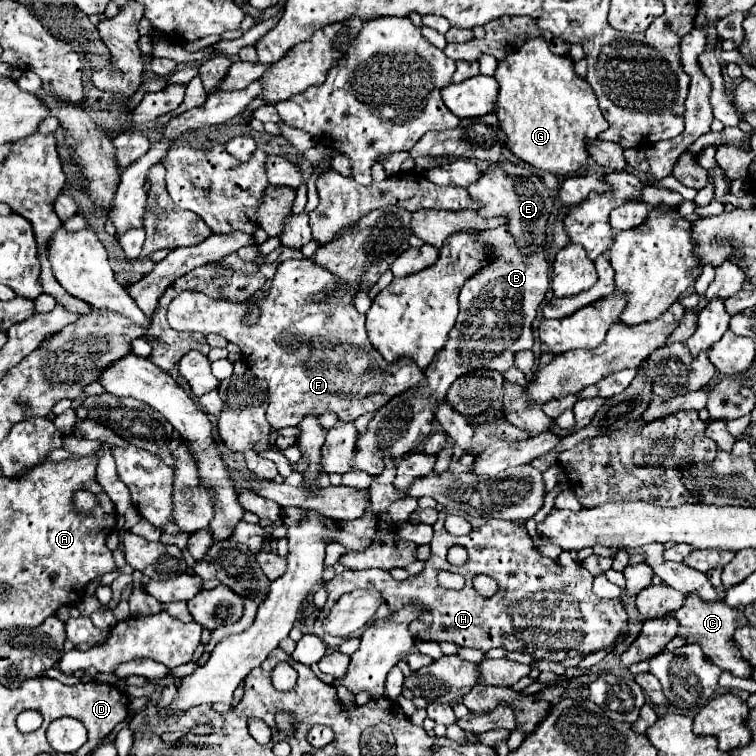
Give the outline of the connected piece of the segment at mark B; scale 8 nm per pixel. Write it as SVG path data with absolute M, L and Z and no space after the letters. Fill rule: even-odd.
M506 226L484 232L478 242L486 248L488 264L462 286L458 322L452 328L446 346L424 370L424 384L414 392L408 390L392 398L374 414L366 434L358 434L358 448L352 460L352 470L378 476L384 470L386 456L400 458L418 450L418 446L424 444L432 432L434 406L440 398L446 396L456 378L476 368L494 368L498 372L506 372L510 366L514 366L514 354L518 350L530 350L534 346L532 322L538 314L546 290L550 288L548 262L544 252L538 250L538 254L530 258L520 256L520 250L516 248L514 238L508 234Z

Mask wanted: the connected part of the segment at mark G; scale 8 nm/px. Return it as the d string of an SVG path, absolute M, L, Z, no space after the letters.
M528 38L518 52L498 62L494 78L500 84L496 116L498 122L502 124L502 130L506 132L506 148L516 158L520 158L522 162L526 162L536 170L552 172L558 176L568 176L578 172L588 162L590 156L586 142L596 140L598 134L608 128L608 124L602 112L598 110L598 100L590 84L574 74L572 60L568 56L558 56L550 52L548 44L542 38Z

